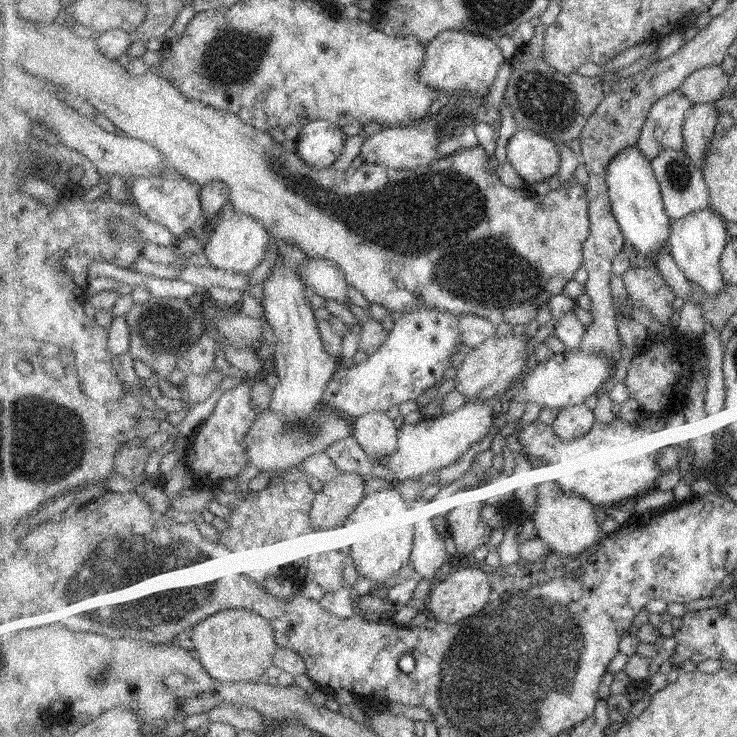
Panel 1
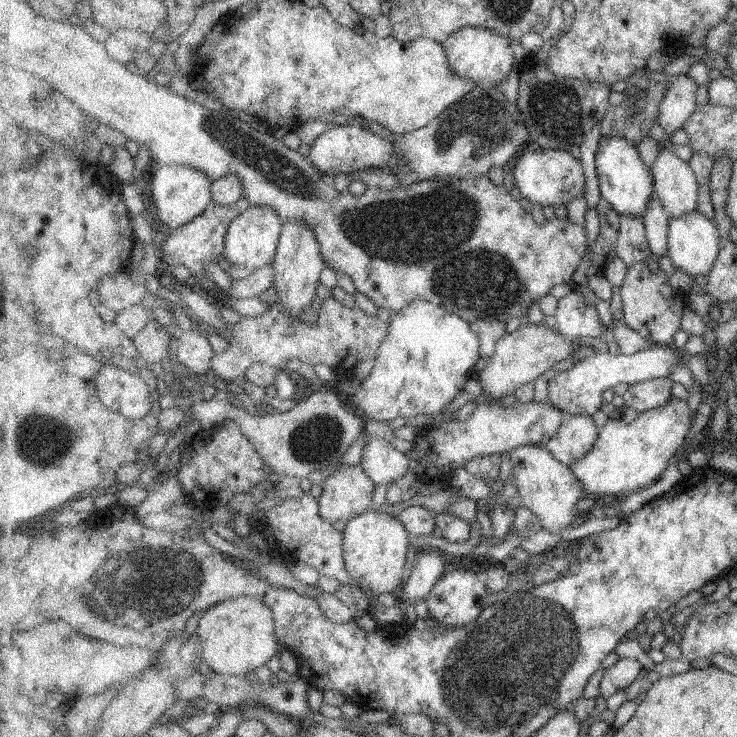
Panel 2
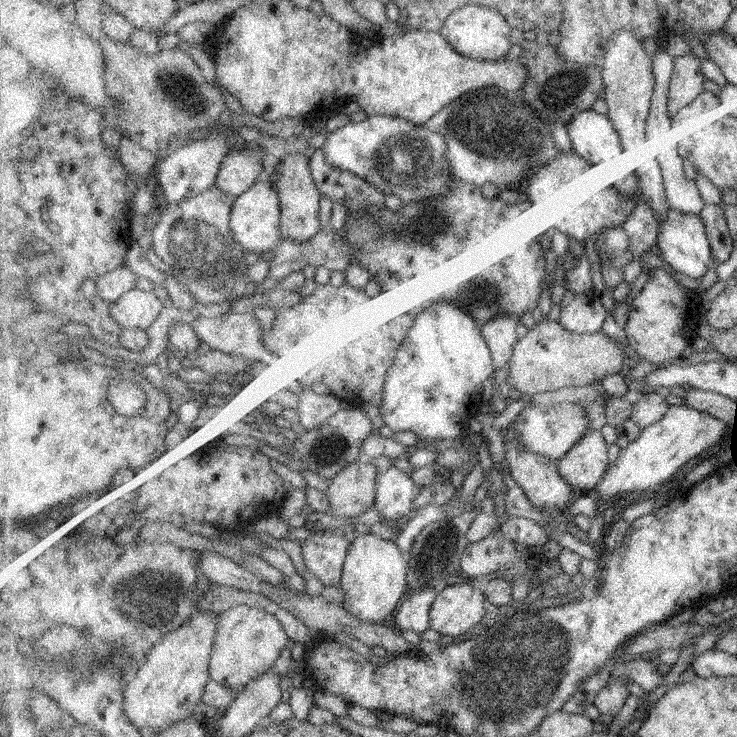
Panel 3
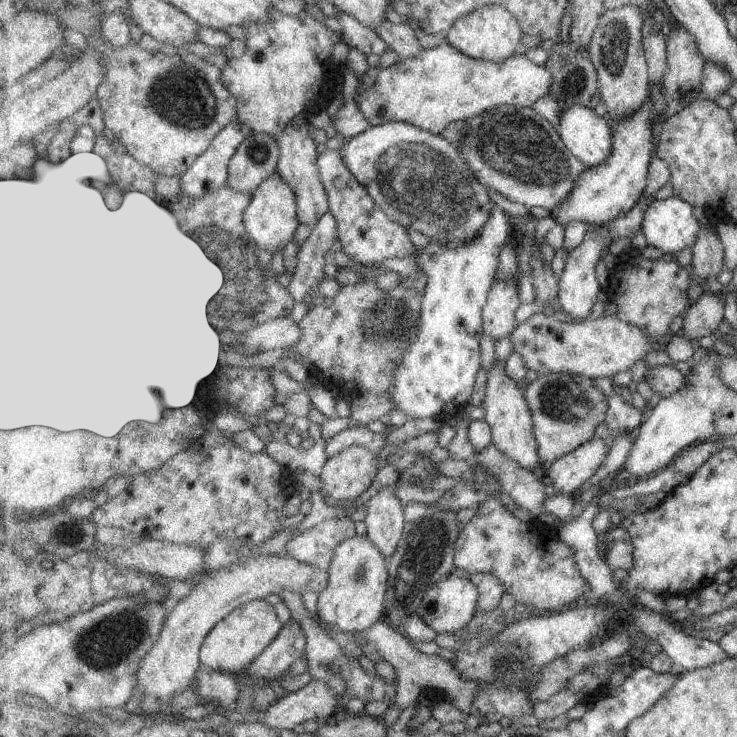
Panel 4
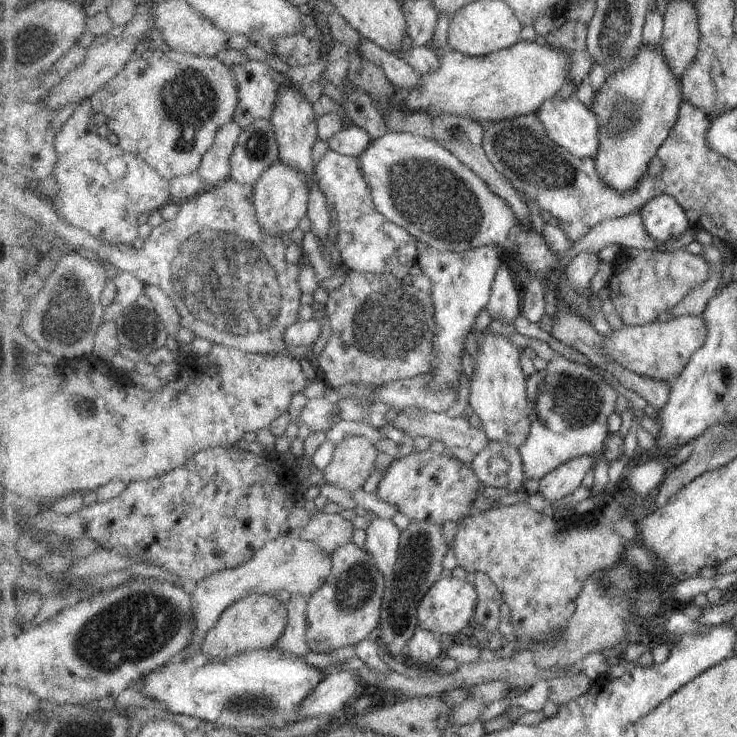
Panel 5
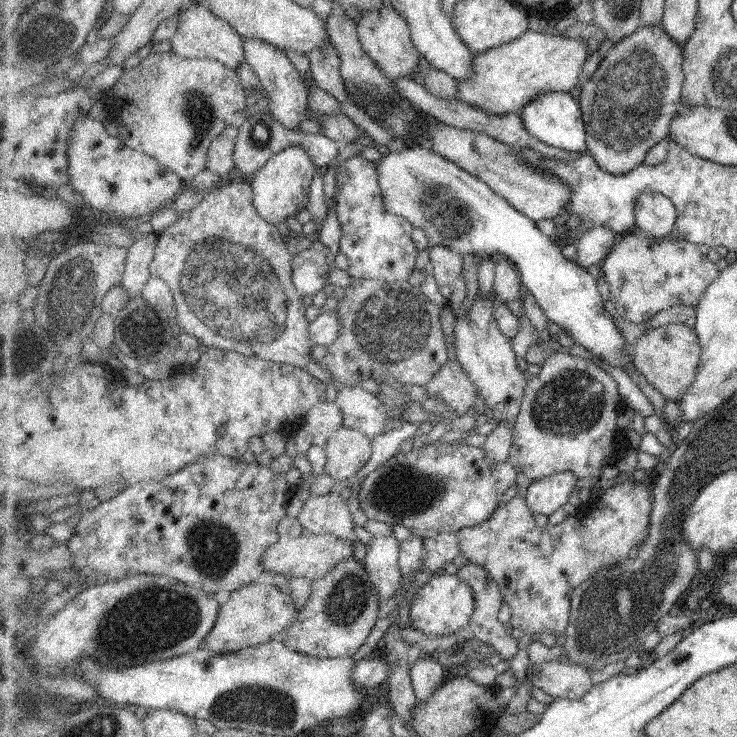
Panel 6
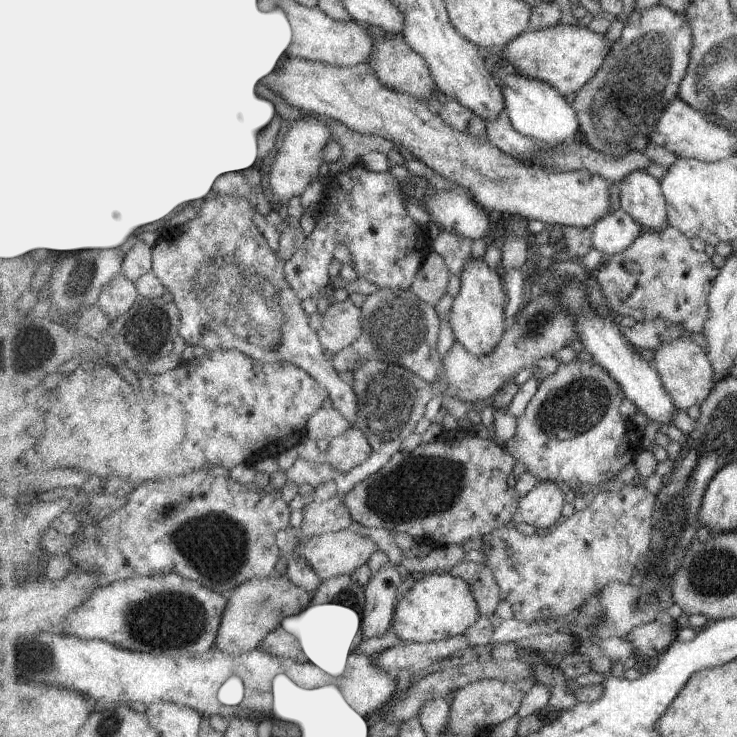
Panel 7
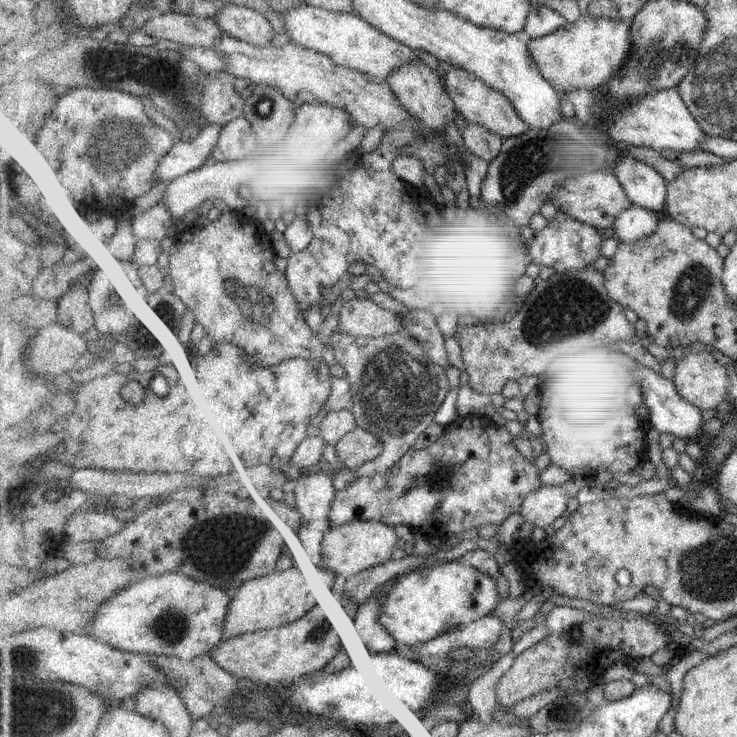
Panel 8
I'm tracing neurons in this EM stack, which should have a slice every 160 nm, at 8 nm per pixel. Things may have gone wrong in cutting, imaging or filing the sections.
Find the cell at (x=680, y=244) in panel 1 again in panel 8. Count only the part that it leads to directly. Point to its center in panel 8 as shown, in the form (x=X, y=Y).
(x=647, y=189)

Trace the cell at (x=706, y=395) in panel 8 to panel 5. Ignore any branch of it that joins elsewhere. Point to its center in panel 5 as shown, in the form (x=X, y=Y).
(x=661, y=351)

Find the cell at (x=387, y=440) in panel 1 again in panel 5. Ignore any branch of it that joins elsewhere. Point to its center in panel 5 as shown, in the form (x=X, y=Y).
(x=383, y=540)

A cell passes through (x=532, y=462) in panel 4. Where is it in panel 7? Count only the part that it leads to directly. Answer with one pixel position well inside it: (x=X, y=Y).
(x=477, y=320)

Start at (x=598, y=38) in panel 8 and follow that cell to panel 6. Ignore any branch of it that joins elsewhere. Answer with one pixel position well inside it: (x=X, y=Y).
(x=507, y=79)

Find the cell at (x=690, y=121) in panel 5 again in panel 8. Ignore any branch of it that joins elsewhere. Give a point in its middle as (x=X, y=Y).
(x=720, y=198)

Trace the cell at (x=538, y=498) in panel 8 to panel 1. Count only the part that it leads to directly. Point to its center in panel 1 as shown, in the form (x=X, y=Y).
(x=572, y=423)

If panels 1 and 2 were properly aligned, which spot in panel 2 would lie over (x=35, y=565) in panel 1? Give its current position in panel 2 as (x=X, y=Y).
(x=36, y=568)

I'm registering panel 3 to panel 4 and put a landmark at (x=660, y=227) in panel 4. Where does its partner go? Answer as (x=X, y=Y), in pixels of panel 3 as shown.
(x=668, y=238)

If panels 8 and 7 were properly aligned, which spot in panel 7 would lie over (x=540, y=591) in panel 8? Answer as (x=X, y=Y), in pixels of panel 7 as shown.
(x=534, y=596)

